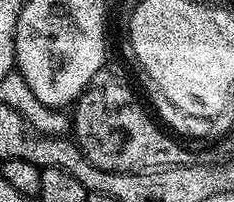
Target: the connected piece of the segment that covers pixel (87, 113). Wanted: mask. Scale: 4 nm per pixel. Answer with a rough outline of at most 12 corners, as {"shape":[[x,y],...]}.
{"shape":[[104,69],[73,104],[97,169],[190,167],[197,155]]}

